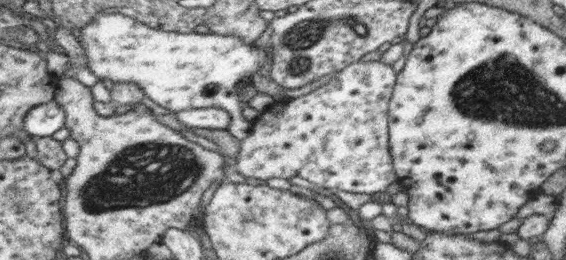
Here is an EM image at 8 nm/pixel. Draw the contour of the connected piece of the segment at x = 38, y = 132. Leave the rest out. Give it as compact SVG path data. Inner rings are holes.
M53 99L35 106L25 116L24 130L34 139L53 136L65 126L64 109Z

